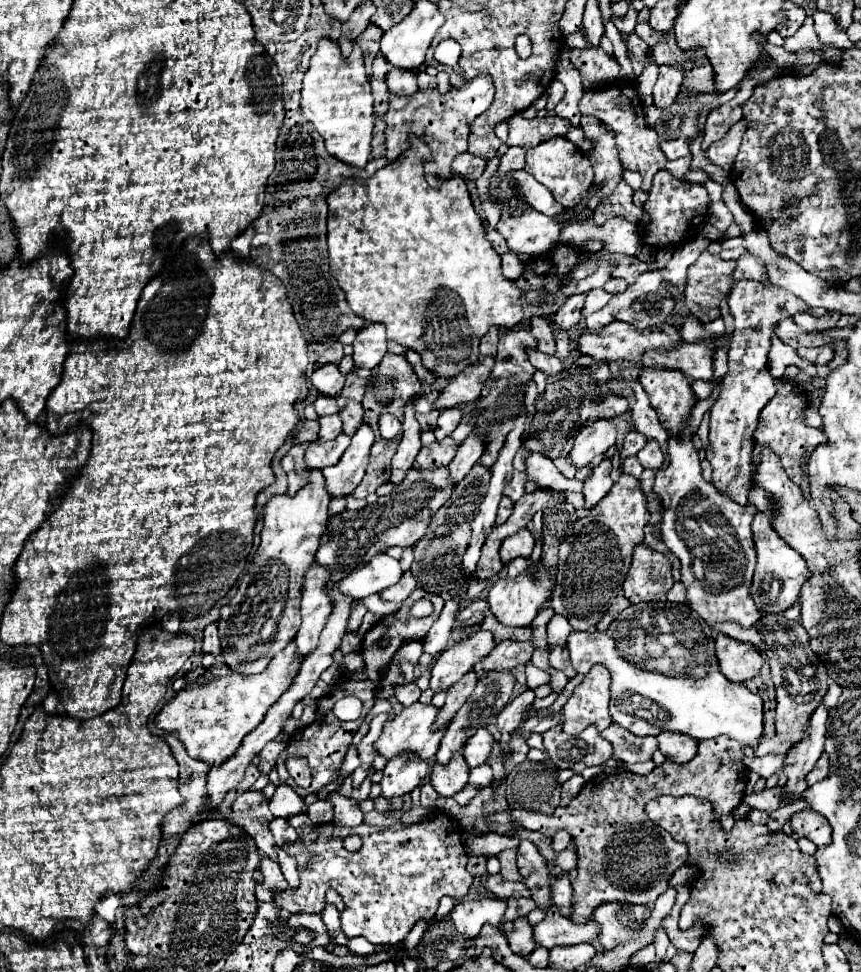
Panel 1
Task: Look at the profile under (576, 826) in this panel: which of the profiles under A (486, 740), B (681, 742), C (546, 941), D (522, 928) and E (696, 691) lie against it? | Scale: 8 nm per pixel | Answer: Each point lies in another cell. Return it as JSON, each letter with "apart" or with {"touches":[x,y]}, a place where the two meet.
{"A":"apart","B":{"touches":[688,760]},"C":{"touches":[576,922]},"D":"apart","E":{"touches":[722,735]}}

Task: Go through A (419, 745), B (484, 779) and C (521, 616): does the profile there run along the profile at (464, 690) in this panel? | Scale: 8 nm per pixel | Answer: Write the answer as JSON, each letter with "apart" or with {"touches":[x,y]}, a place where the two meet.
{"A":{"touches":[433,723]},"B":"apart","C":"apart"}

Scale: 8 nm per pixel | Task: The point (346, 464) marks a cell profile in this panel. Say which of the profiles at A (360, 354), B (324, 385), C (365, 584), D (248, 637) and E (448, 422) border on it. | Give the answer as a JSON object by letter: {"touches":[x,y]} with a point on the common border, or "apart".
{"A":"apart","B":"apart","C":"apart","D":{"touches":[325,485]},"E":"apart"}

